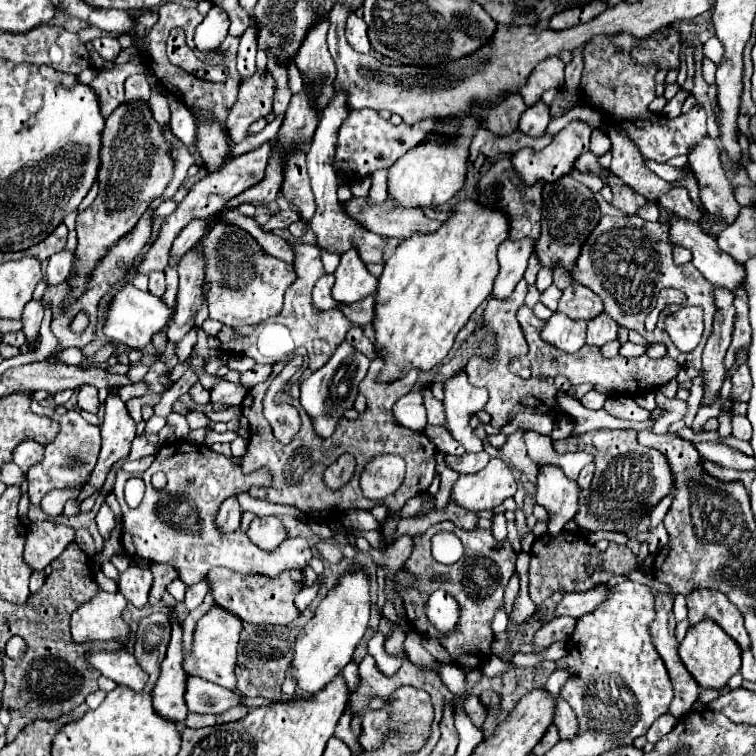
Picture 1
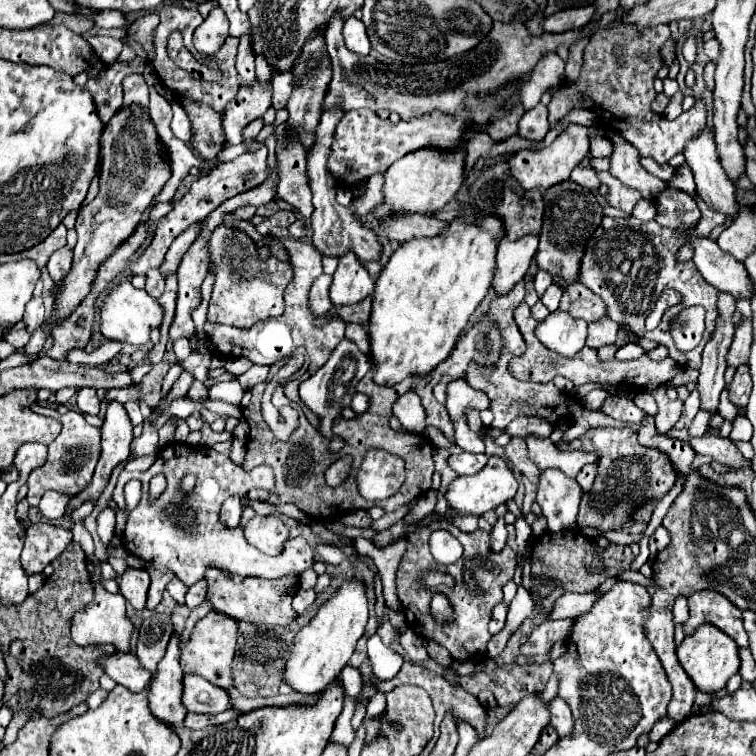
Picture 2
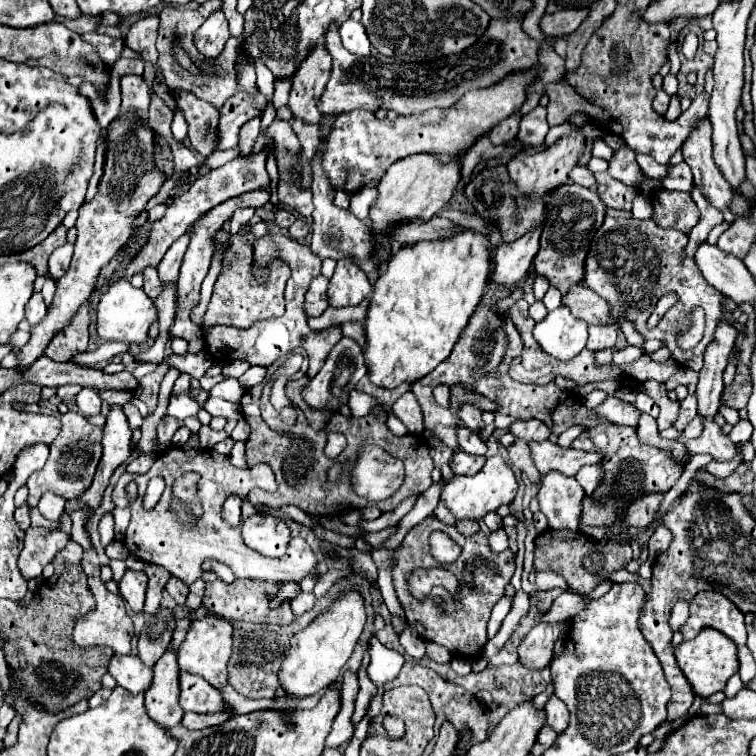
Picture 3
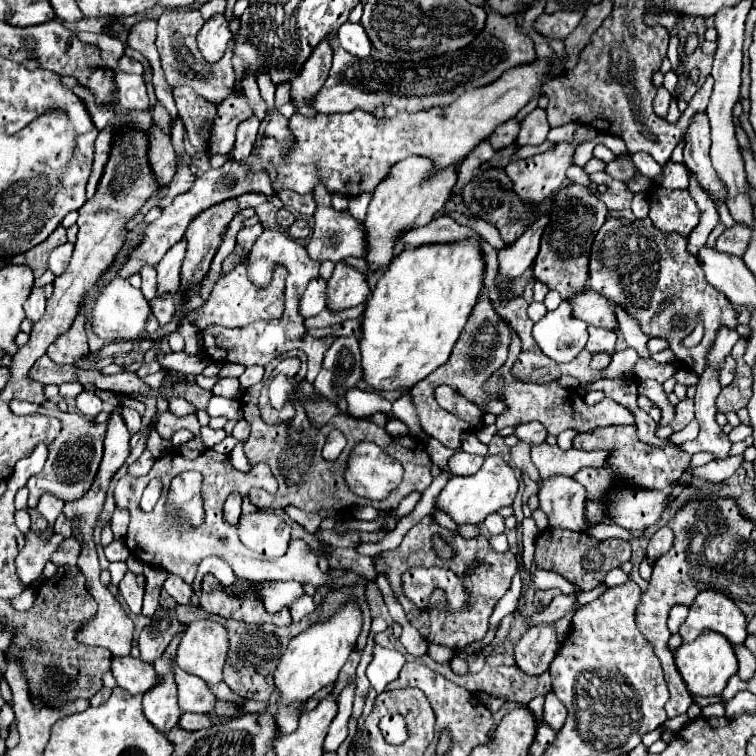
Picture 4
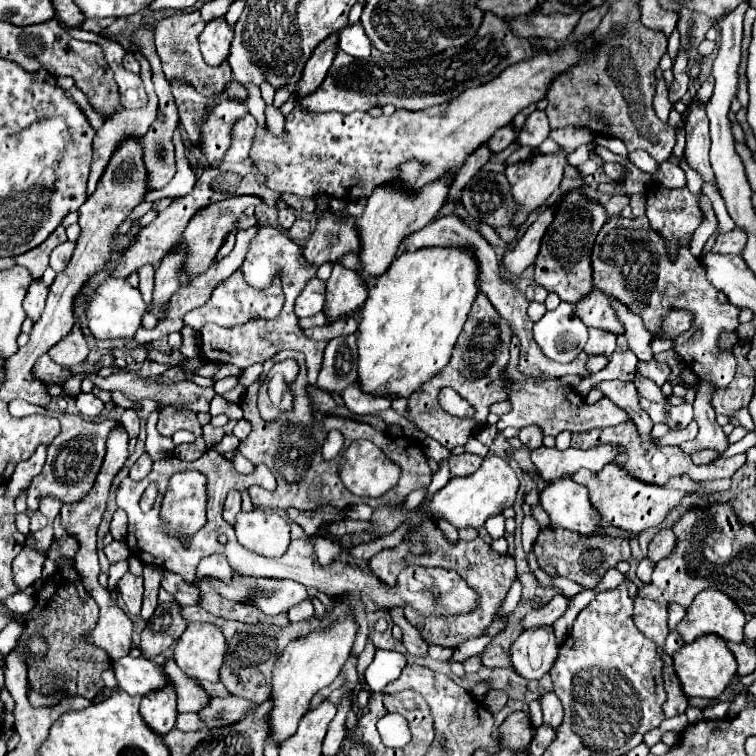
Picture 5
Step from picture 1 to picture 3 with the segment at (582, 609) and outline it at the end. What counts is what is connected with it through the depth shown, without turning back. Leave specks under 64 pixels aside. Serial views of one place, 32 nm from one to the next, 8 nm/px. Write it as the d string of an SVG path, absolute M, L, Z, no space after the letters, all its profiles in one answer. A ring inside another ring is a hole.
M564 592L564 594L560 594L560 596L552 602L550 610L544 612L540 620L542 620L542 622L568 620L568 618L576 616L576 614L578 614L582 608L586 608L586 606L588 606L588 602L582 600L580 594L576 594L576 592Z

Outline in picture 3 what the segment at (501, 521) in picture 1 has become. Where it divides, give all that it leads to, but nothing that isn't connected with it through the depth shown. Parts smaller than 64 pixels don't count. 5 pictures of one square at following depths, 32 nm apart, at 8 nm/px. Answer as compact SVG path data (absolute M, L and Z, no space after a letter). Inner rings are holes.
M498 530L498 532L492 532L490 534L490 548L494 552L502 552L508 548L508 536L504 530Z

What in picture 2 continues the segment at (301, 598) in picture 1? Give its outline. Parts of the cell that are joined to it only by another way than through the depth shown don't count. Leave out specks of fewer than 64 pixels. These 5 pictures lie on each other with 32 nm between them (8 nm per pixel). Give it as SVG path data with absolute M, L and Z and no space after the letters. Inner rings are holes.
M300 590L300 592L296 592L296 596L294 596L294 600L292 600L294 612L296 612L296 614L302 614L304 610L308 610L308 608L312 606L314 598L316 598L314 590Z

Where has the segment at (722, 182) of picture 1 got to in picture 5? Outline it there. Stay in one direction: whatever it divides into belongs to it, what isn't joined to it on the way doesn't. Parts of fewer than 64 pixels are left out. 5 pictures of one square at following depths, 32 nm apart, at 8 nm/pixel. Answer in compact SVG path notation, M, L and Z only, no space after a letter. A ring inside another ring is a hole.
M688 104L686 112L686 160L696 168L706 182L714 182L712 166L708 164L708 114L706 104Z

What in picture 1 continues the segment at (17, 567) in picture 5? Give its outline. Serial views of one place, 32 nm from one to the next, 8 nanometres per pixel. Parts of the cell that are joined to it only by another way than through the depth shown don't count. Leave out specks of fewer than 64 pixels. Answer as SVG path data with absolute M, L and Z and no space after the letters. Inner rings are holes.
M32 522L26 534L24 562L30 564L34 572L44 570L64 548L74 541L74 530L64 524L54 522Z

